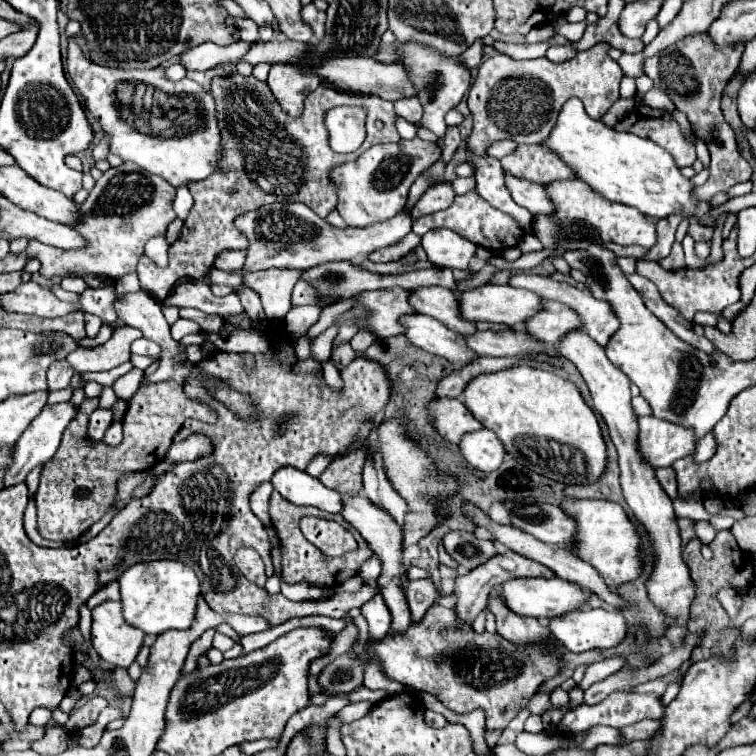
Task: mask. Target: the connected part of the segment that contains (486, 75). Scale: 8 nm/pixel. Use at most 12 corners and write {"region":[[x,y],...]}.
{"region":[[598,42],[566,62],[496,54],[470,94],[510,94],[510,140],[540,144],[568,98],[594,120],[624,74]]}

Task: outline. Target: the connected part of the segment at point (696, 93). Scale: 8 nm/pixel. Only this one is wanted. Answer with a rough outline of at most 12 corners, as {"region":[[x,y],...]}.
{"region":[[682,38],[644,62],[710,150],[710,200],[752,176],[720,110],[742,44]]}

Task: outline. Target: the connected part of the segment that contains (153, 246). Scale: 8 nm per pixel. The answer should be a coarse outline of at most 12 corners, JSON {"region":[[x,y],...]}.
{"region":[[164,236],[146,244],[146,256],[166,266],[168,244]]}

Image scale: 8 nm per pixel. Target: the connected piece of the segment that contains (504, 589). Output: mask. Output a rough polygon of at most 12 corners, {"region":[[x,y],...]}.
{"region":[[514,578],[500,586],[520,616],[554,618],[588,602],[562,578]]}

